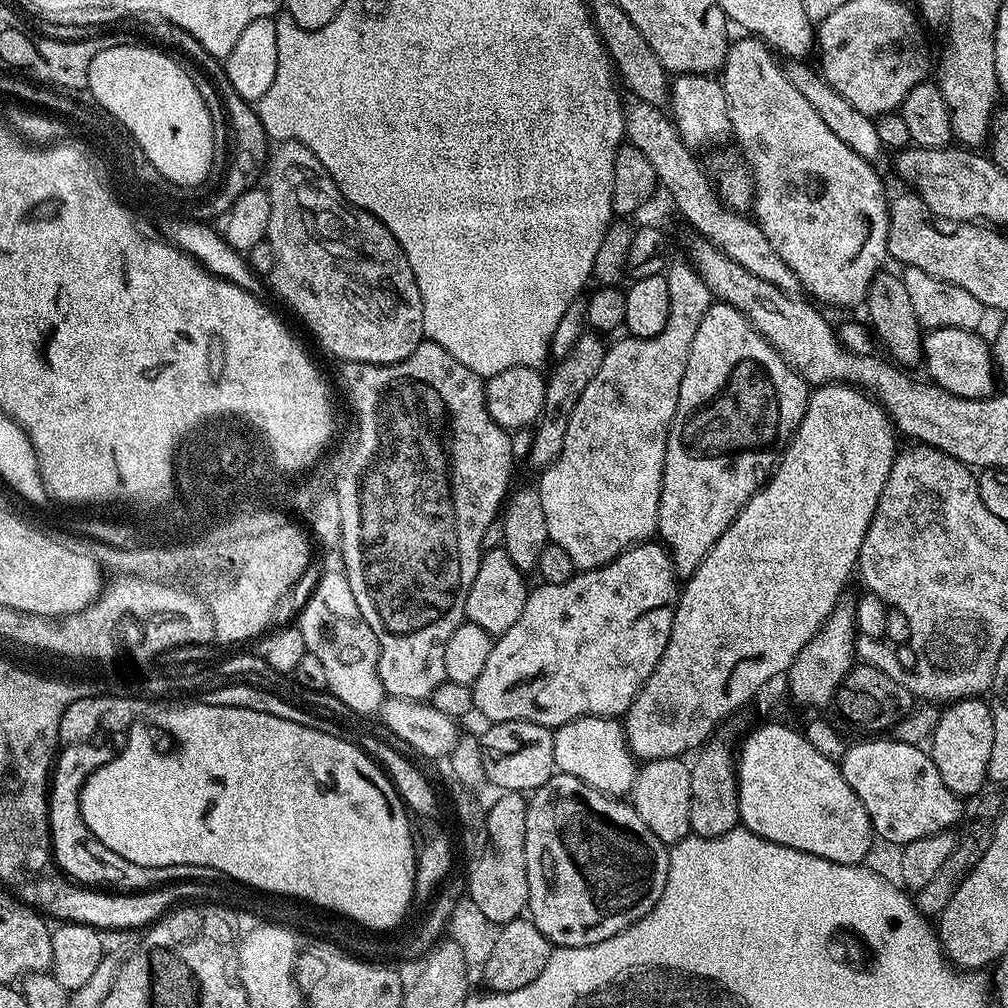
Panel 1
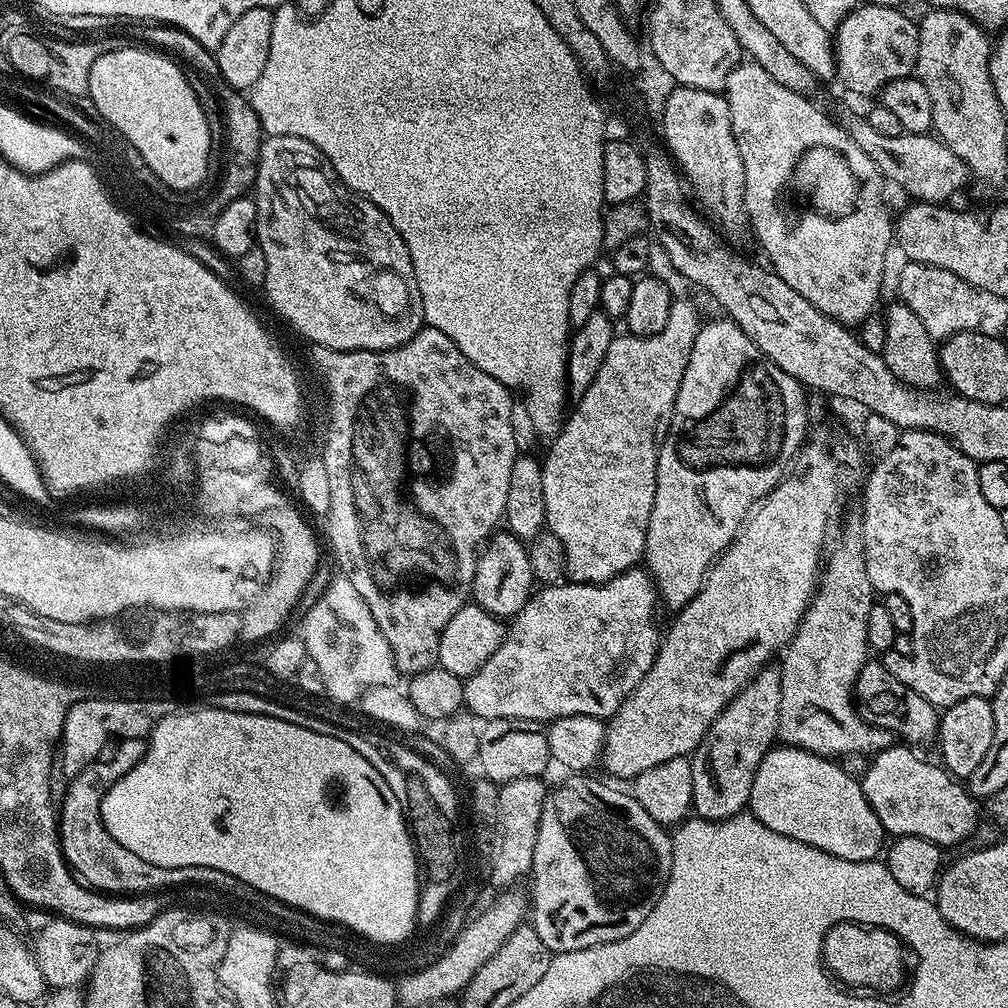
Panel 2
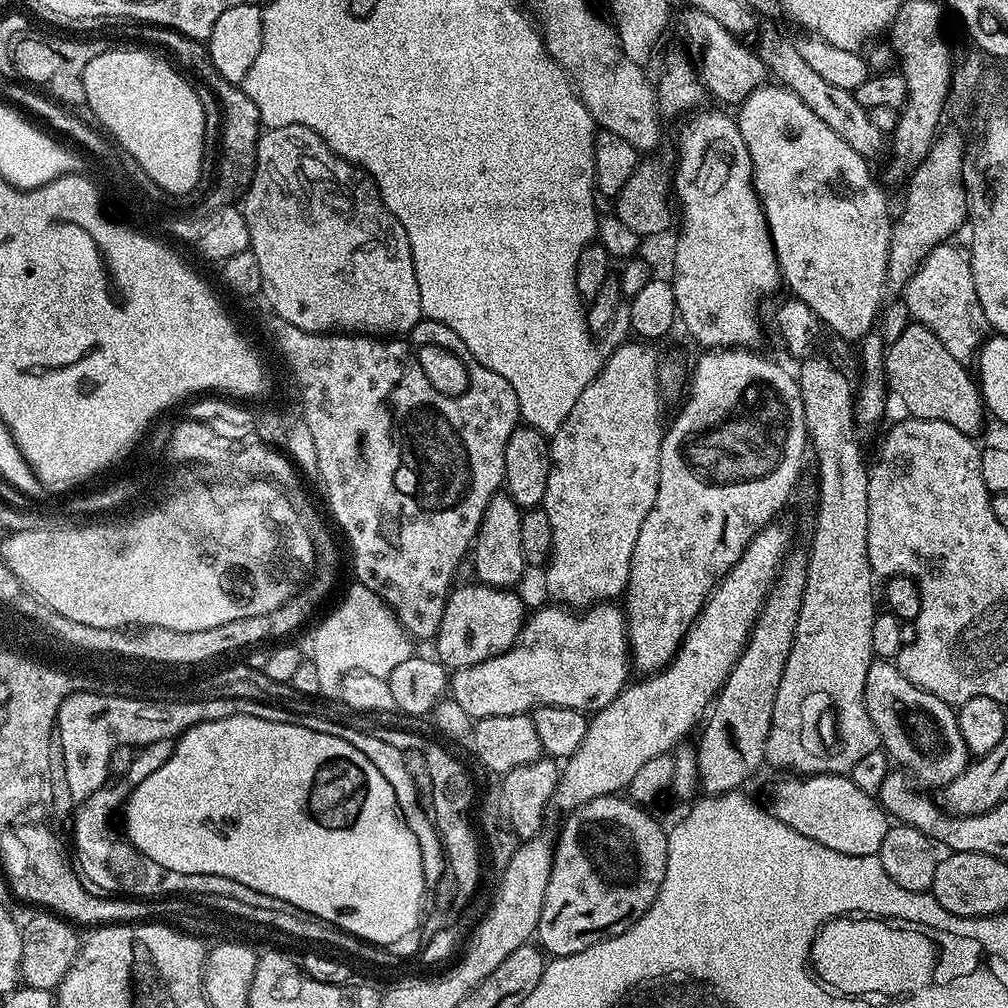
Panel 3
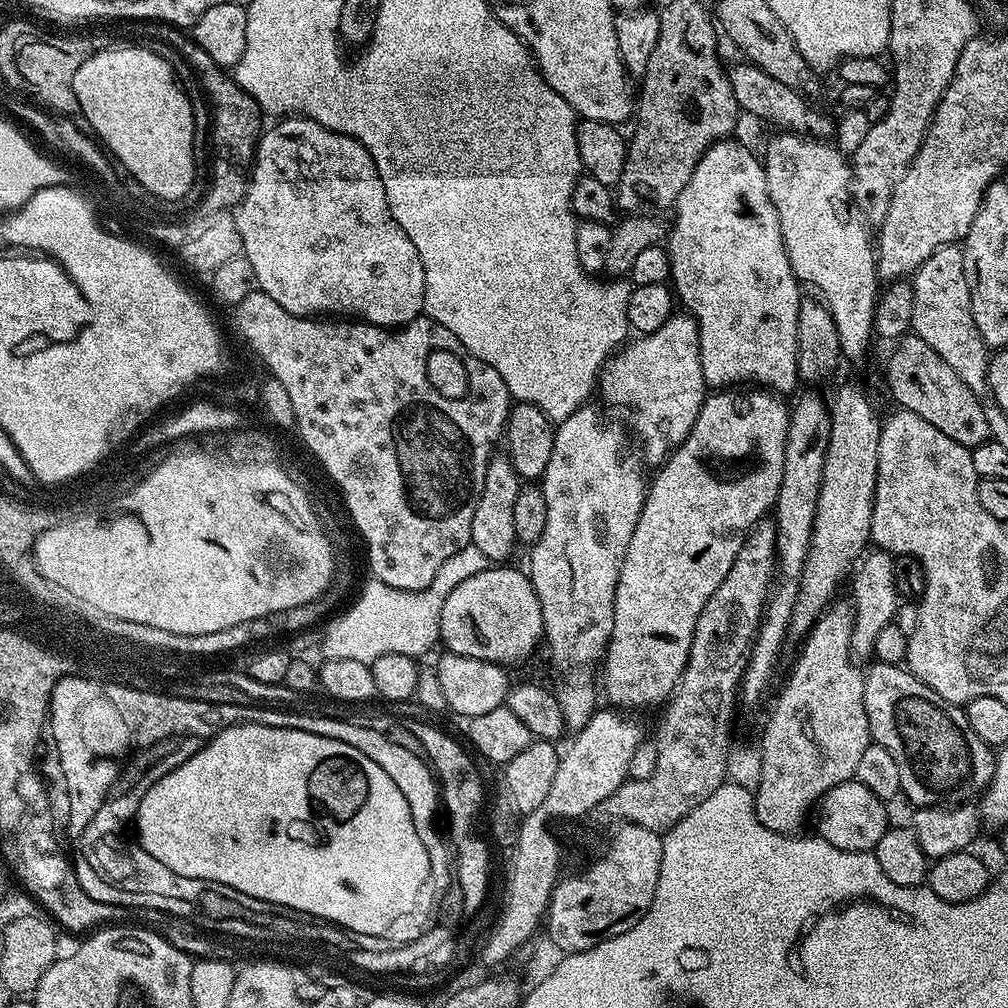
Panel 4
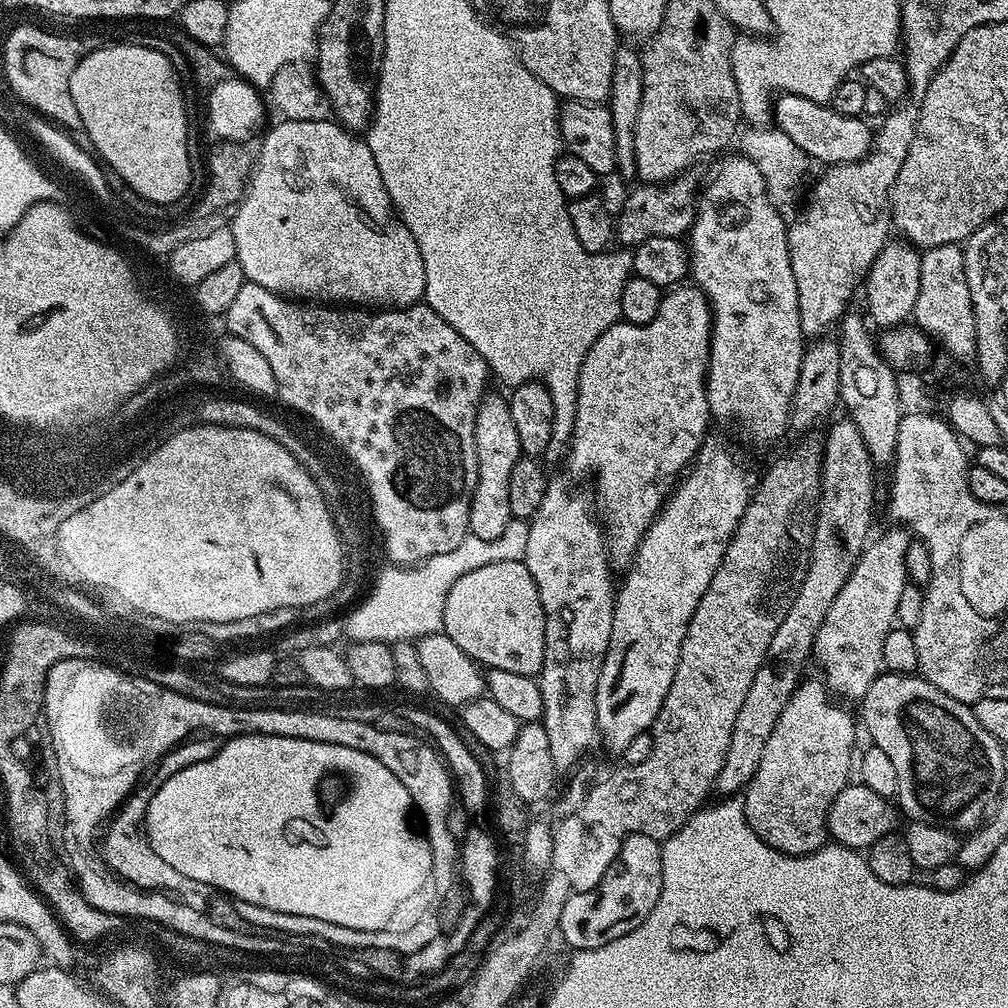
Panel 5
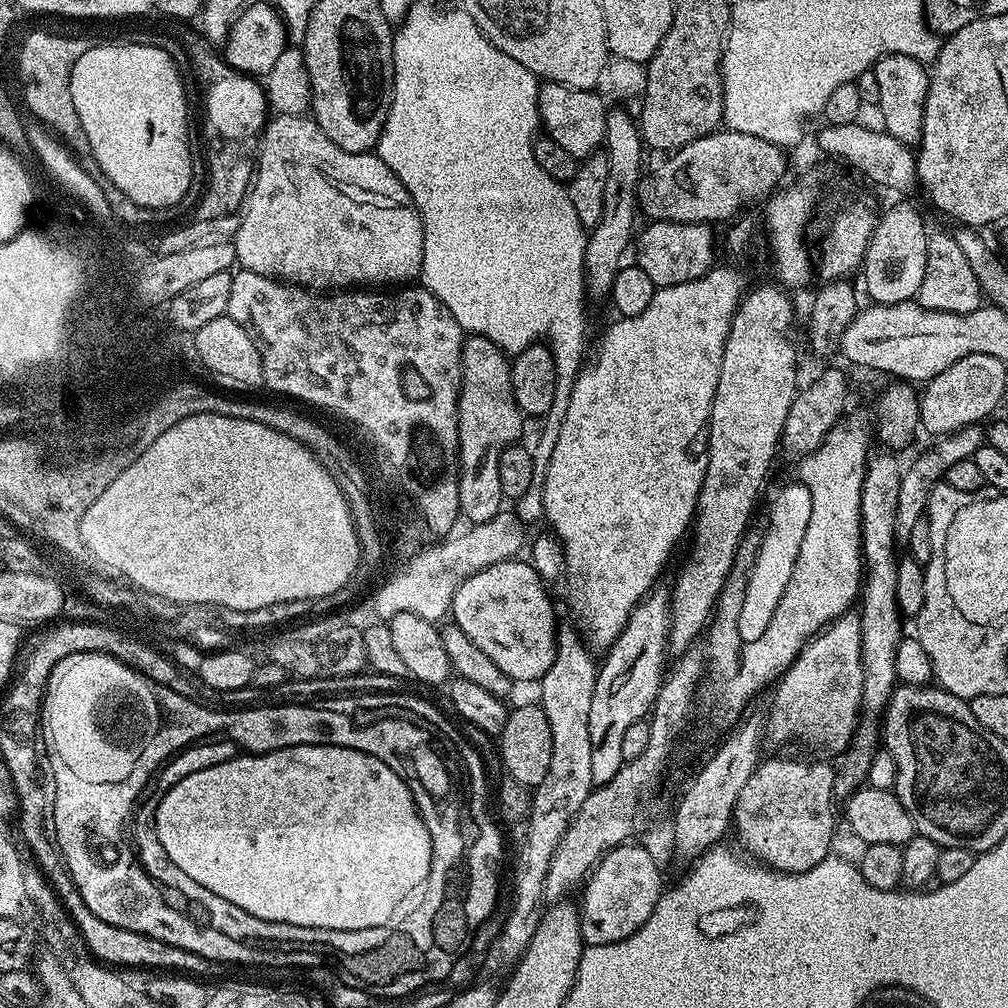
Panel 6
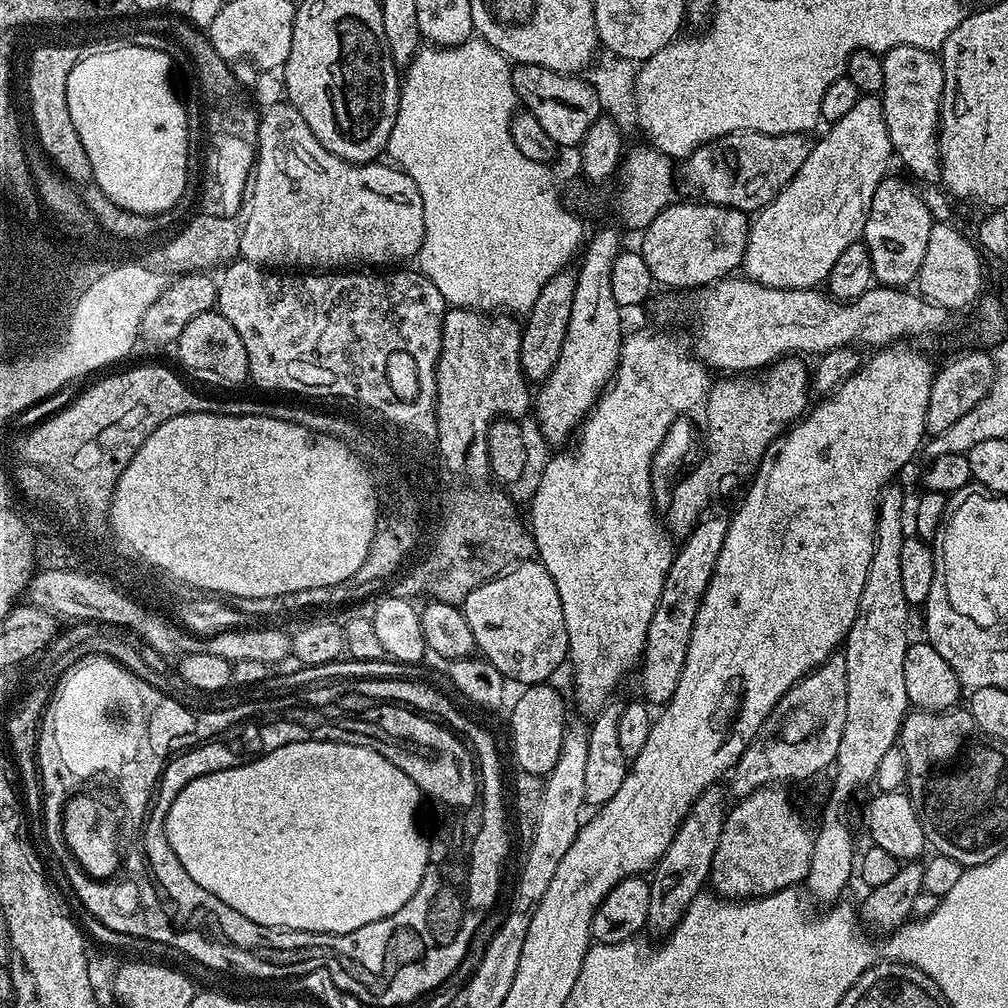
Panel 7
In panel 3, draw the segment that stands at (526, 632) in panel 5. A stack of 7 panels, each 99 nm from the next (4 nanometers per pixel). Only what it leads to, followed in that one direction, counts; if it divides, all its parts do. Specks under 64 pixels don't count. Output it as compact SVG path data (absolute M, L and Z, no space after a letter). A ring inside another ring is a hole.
M479 582L471 583L464 584L461 588L460 585L453 587L448 593L440 629L434 637L435 659L449 670L474 666L478 662L507 652L524 629L526 611L524 612L523 602L515 596L515 591L492 588Z

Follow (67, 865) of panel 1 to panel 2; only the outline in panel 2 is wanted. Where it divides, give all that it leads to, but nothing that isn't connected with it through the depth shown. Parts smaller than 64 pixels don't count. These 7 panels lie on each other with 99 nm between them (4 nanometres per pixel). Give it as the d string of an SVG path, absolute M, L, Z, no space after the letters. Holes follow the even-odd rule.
M141 738L120 740L111 749L111 752L113 752L109 760L101 758L96 763L83 768L78 775L71 777L70 783L72 785L69 786L68 793L64 796L64 805L59 805L58 808L60 850L64 853L64 859L67 860L68 867L83 883L105 894L156 894L161 891L159 888L176 890L176 878L182 878L182 874L176 874L176 868L154 866L150 862L130 854L130 850L123 848L109 832L105 831L104 821L100 819L100 803L104 801L104 793L108 791L114 781L121 780L144 757L145 747L145 741Z

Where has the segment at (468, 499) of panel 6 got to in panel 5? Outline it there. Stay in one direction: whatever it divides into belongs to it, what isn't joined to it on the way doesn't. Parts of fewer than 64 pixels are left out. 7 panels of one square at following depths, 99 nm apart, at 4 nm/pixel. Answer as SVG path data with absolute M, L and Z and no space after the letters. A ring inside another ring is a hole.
M485 395L478 406L474 424L474 446L478 450L478 482L470 502L468 531L478 538L498 538L514 517L510 514L510 473L522 459L518 430L510 418L507 399L503 395Z

